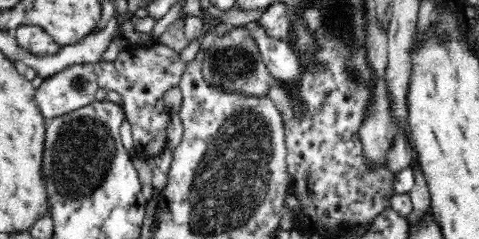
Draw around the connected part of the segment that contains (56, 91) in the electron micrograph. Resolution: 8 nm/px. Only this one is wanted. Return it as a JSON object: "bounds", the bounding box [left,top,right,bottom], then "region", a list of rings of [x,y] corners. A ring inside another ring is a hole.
{"bounds":[34,63,98,118],"region":[[[81,63],[68,66],[61,70],[61,72],[47,77],[45,80],[43,79],[43,82],[39,84],[39,88],[35,91],[34,97],[45,118],[51,118],[66,115],[68,112],[79,109],[94,101],[95,92],[98,89],[95,63]]]}

